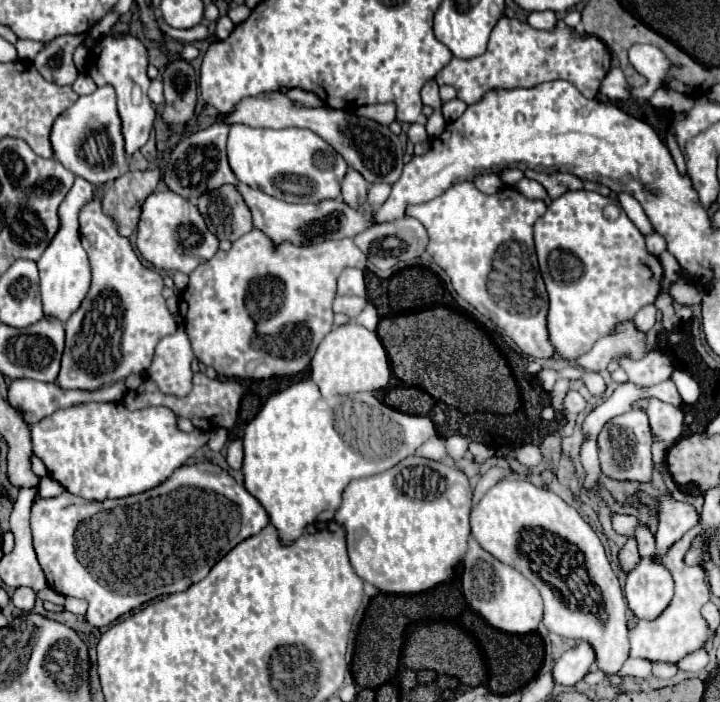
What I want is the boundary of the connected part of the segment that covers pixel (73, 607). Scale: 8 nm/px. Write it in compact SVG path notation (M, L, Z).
M66 597L64 609L70 611L70 613L76 613L76 615L86 615L88 601L84 601L84 599L76 599L76 597Z

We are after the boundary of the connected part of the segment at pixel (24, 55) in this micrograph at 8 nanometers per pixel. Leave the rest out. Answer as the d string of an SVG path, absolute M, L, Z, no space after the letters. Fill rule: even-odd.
M20 39L20 41L16 43L16 49L18 49L18 57L20 57L22 61L28 61L28 63L30 63L30 61L36 57L36 53L42 49L42 43Z

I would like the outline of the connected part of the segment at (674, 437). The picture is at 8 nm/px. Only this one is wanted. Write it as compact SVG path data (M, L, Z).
M648 399L646 413L650 419L650 429L654 435L652 459L660 475L666 473L666 453L678 441L684 427L684 413L680 407L662 403L658 399Z

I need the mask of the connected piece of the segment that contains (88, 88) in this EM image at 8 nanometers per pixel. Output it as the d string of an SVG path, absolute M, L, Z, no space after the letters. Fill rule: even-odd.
M78 75L78 79L72 83L72 89L78 93L78 95L90 95L96 91L96 83L92 81L92 77L88 75Z

